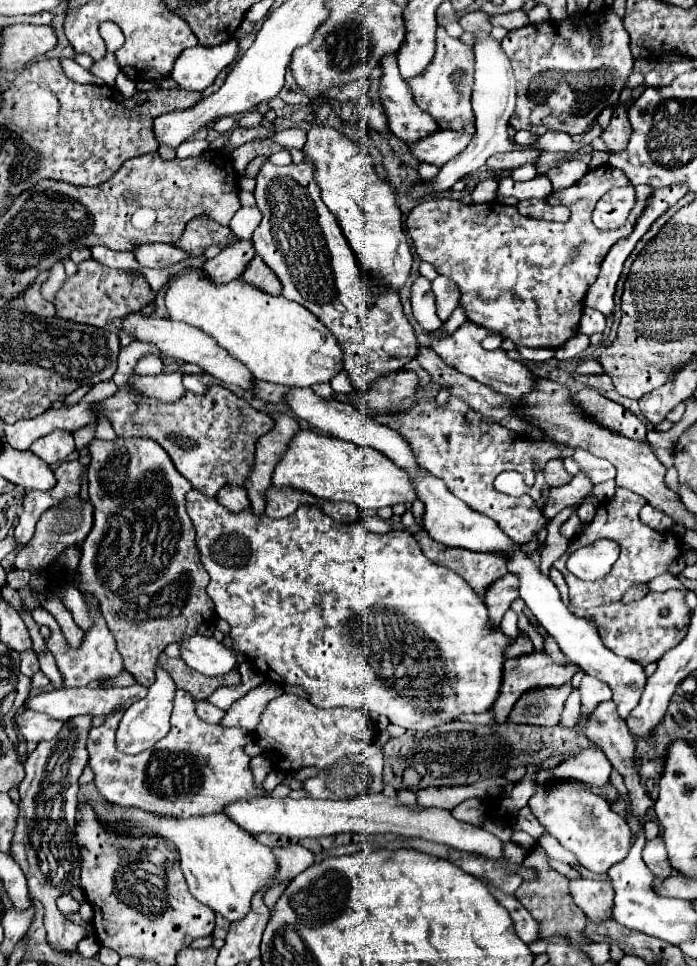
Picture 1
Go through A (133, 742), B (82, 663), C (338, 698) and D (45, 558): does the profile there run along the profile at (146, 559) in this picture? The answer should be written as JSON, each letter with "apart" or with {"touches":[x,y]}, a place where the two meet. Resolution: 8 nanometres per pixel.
{"A":{"touches":[155,676]},"B":{"touches":[112,636]},"C":{"touches":[199,554]},"D":{"touches":[92,521]}}

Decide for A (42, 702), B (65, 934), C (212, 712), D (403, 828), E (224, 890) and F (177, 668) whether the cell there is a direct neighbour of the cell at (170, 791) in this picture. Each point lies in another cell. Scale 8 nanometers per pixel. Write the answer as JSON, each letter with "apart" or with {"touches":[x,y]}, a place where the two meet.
{"A":{"touches":[114,711]},"B":{"touches":[86,747]},"C":{"touches":[202,719]},"D":{"touches":[243,801]},"E":{"touches":[164,817]},"F":{"touches":[187,692]}}

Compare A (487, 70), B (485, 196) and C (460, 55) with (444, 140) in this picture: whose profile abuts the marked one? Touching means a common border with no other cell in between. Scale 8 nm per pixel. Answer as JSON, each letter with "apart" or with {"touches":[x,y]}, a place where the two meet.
{"A":{"touches":[457,154]},"B":"apart","C":{"touches":[456,130]}}

